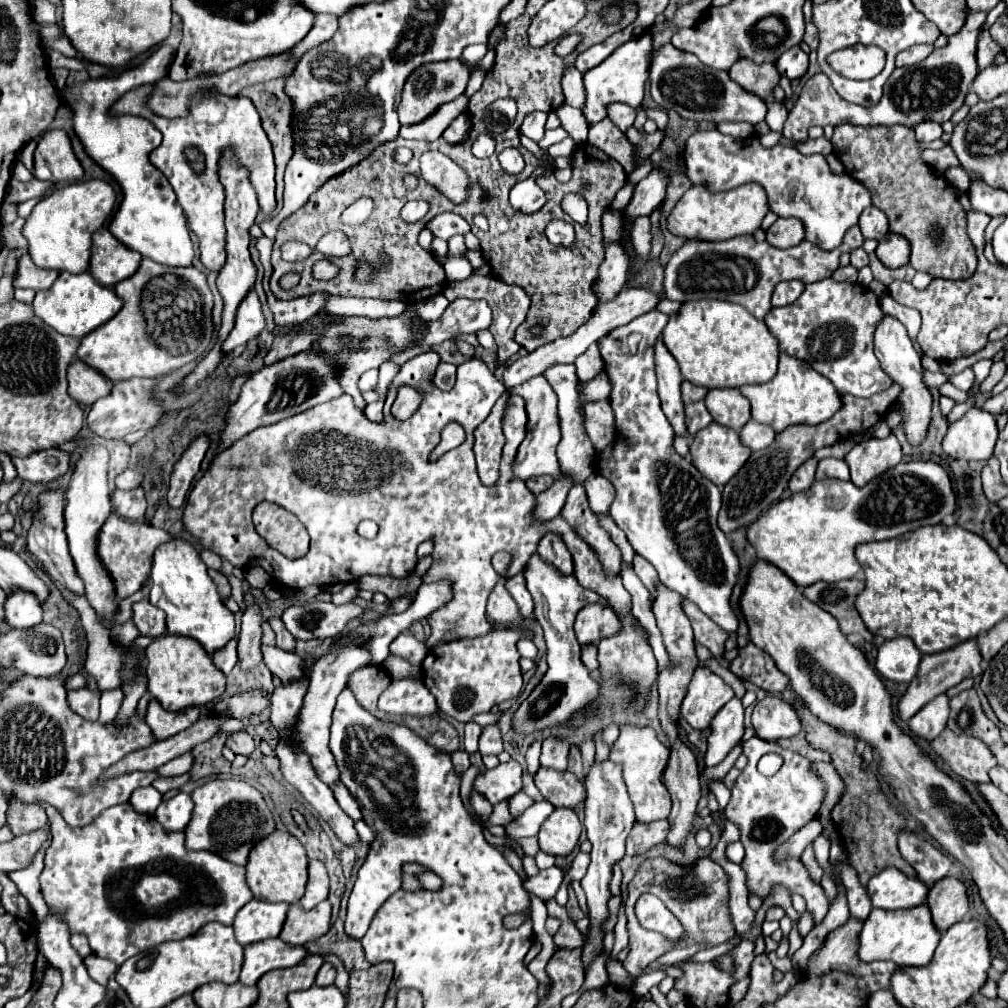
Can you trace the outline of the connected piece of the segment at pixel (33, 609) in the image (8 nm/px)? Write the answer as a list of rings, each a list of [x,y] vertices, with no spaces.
[[[17,590],[7,596],[5,602],[5,612],[7,612],[7,624],[11,628],[33,628],[43,622],[43,610],[39,608],[39,602],[35,594]]]

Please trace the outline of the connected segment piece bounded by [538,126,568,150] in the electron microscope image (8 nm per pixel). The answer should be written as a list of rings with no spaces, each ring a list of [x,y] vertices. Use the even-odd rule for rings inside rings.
[[[560,126],[554,130],[546,130],[543,140],[538,144],[543,150],[547,150],[552,144],[558,143],[566,137],[568,137],[567,132]]]

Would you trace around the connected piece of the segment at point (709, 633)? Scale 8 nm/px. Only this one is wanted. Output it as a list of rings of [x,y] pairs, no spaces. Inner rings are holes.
[[[683,600],[683,612],[687,612],[687,618],[691,620],[695,640],[699,644],[707,646],[709,652],[713,654],[713,658],[725,666],[727,660],[723,658],[723,652],[725,652],[724,644],[729,634],[717,626],[715,622],[711,622],[709,616],[699,612],[699,608],[695,608],[695,604],[691,604],[689,600]]]

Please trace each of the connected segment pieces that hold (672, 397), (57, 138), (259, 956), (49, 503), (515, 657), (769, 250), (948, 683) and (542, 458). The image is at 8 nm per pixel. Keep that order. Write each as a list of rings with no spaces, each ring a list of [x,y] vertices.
[[[661,338],[655,342],[655,376],[657,376],[657,386],[659,386],[657,390],[659,390],[663,412],[673,424],[675,432],[683,434],[685,414],[683,414],[683,402],[681,402],[681,390],[679,390],[683,376],[679,372],[675,358],[669,354]]]
[[[47,130],[39,138],[35,150],[35,178],[53,184],[77,182],[83,178],[83,168],[63,130]]]
[[[265,940],[245,946],[245,962],[239,976],[241,984],[255,986],[257,980],[277,968],[291,968],[301,964],[309,952],[303,946],[289,946],[283,940]]]
[[[47,492],[47,494],[39,496],[39,502],[41,502],[41,508],[33,516],[33,526],[31,526],[29,536],[27,536],[27,548],[35,558],[39,558],[43,562],[47,574],[53,580],[61,582],[67,590],[81,596],[85,592],[83,582],[77,576],[77,570],[73,566],[69,548],[67,548],[67,536],[65,536],[65,530],[63,530],[65,528],[65,522],[63,522],[63,494],[61,492]]]
[[[491,628],[483,636],[439,644],[429,650],[421,664],[423,684],[435,696],[443,714],[453,716],[459,722],[469,722],[475,714],[489,712],[493,706],[511,700],[521,692],[521,654],[517,650],[517,642],[523,638],[533,640],[533,636],[535,634],[531,630]]]
[[[857,226],[849,228],[843,244],[835,250],[821,250],[809,240],[803,240],[799,246],[781,250],[771,246],[767,240],[757,242],[751,234],[737,236],[723,242],[707,240],[685,240],[685,244],[673,252],[669,264],[665,266],[665,298],[677,302],[701,300],[701,298],[719,298],[745,306],[757,320],[763,320],[771,310],[771,294],[781,280],[803,280],[805,284],[829,278],[837,268],[837,258],[841,252],[853,252],[863,244],[863,236]]]
[[[967,640],[967,644],[959,644],[959,648],[953,648],[951,652],[923,656],[921,664],[919,664],[917,676],[911,680],[905,696],[899,700],[899,706],[897,706],[899,708],[899,716],[903,720],[909,720],[927,702],[931,702],[941,692],[947,692],[951,686],[959,684],[963,678],[975,678],[975,676],[979,676],[983,672],[981,662],[983,662],[983,658],[981,658],[981,652],[979,652],[975,640]]]
[[[533,376],[531,380],[515,386],[511,390],[511,396],[521,396],[525,400],[527,416],[529,416],[525,444],[523,444],[523,450],[517,450],[517,458],[513,464],[515,478],[525,482],[533,474],[551,474],[553,480],[559,480],[561,470],[559,470],[559,462],[555,456],[555,448],[561,440],[561,432],[559,432],[559,418],[557,418],[557,396],[551,384],[543,376]]]

